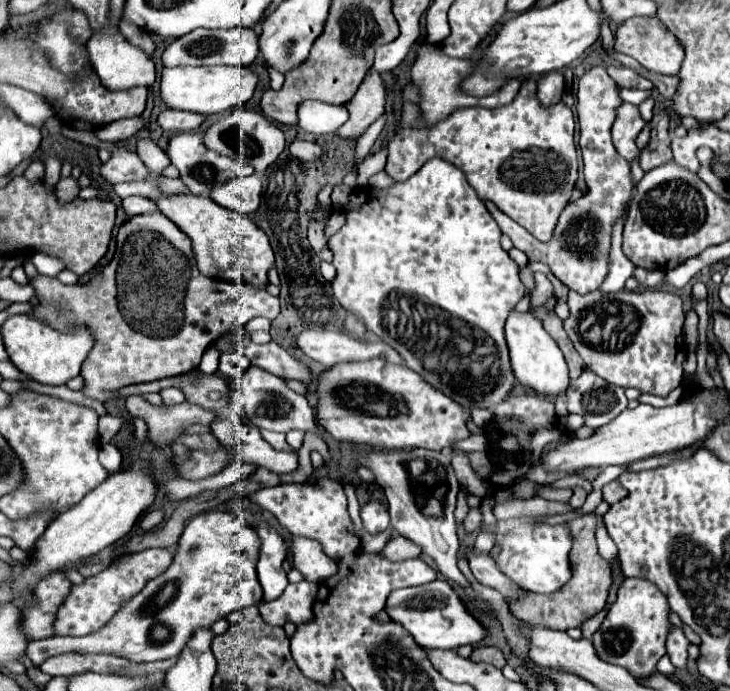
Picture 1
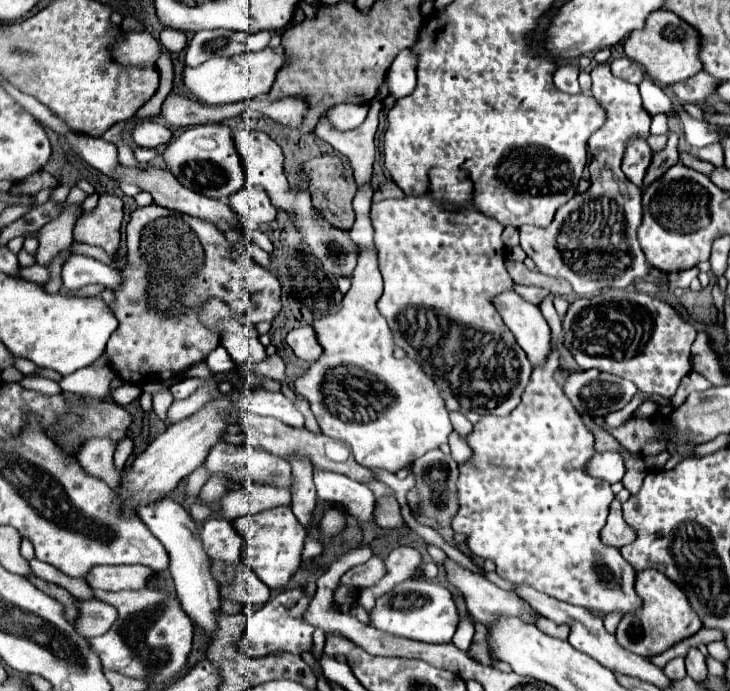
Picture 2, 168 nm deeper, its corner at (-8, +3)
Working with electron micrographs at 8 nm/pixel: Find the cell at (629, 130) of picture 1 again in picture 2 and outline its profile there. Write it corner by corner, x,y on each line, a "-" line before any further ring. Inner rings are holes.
642,138
630,140
624,160
622,160
622,170
638,188
642,188
642,178
650,166
650,160
652,160
652,152
650,152
646,140
642,140

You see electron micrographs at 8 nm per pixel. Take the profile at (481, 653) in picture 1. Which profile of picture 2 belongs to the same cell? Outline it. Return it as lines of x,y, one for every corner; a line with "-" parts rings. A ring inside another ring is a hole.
476,624
476,634
472,638
468,654
470,654
470,658
474,658
480,664
492,664
494,662
492,656
490,656
490,652
488,652
486,638
488,638
488,628
484,624

